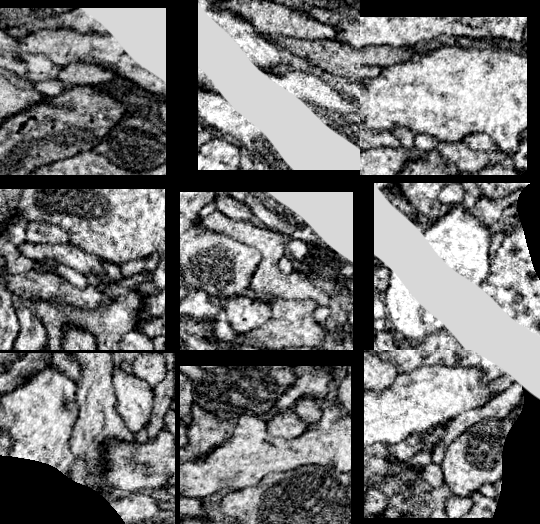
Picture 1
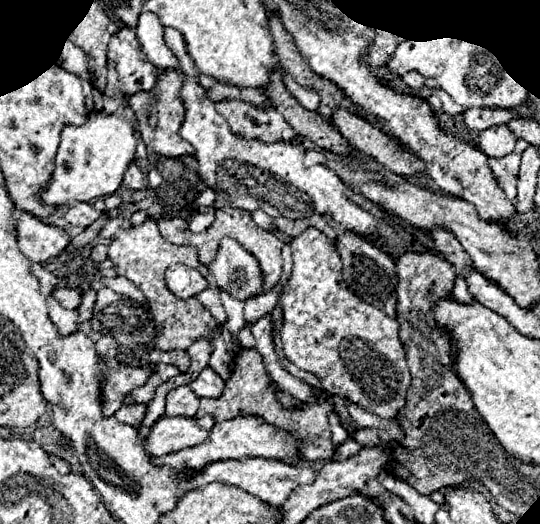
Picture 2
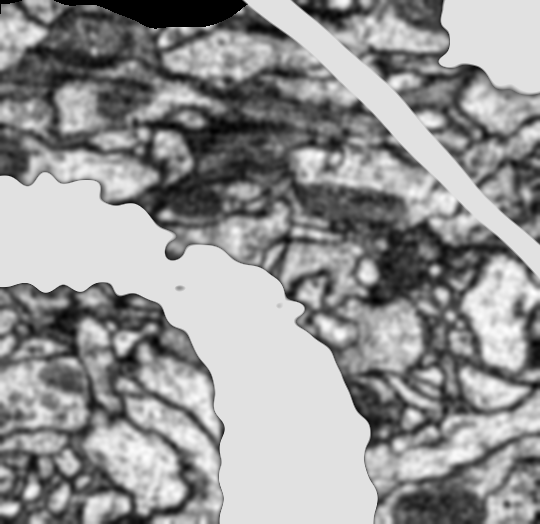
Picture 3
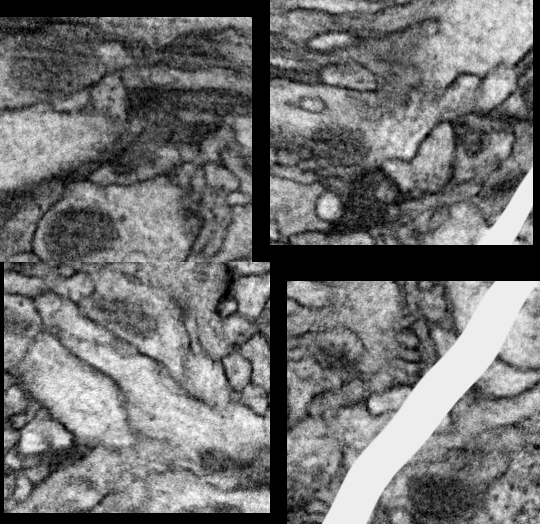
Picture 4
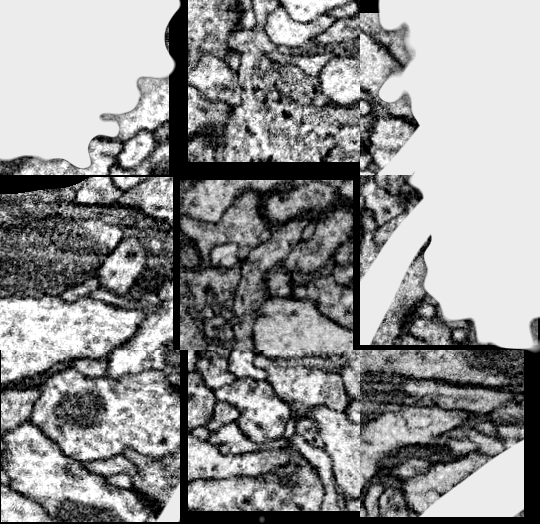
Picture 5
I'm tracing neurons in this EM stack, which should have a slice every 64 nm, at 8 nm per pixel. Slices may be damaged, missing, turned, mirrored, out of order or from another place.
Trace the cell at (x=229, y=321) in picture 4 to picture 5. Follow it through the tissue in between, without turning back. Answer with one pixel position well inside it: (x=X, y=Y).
(x=241, y=363)

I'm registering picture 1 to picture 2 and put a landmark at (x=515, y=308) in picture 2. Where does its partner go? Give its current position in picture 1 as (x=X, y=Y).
(x=13, y=58)

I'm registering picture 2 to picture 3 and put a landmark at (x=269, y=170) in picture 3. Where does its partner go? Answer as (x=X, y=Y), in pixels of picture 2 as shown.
(x=346, y=214)

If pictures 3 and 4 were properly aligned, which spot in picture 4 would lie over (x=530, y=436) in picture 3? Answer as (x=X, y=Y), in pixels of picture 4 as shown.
(x=535, y=421)

